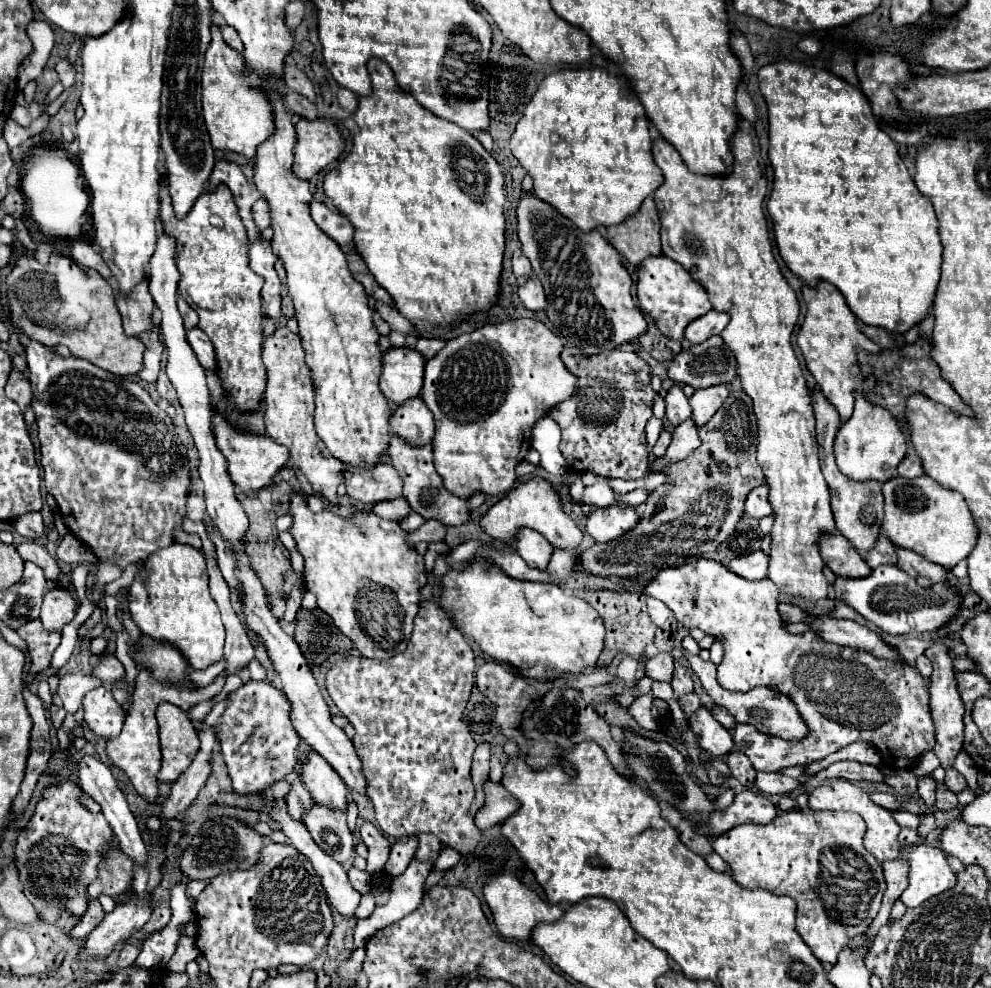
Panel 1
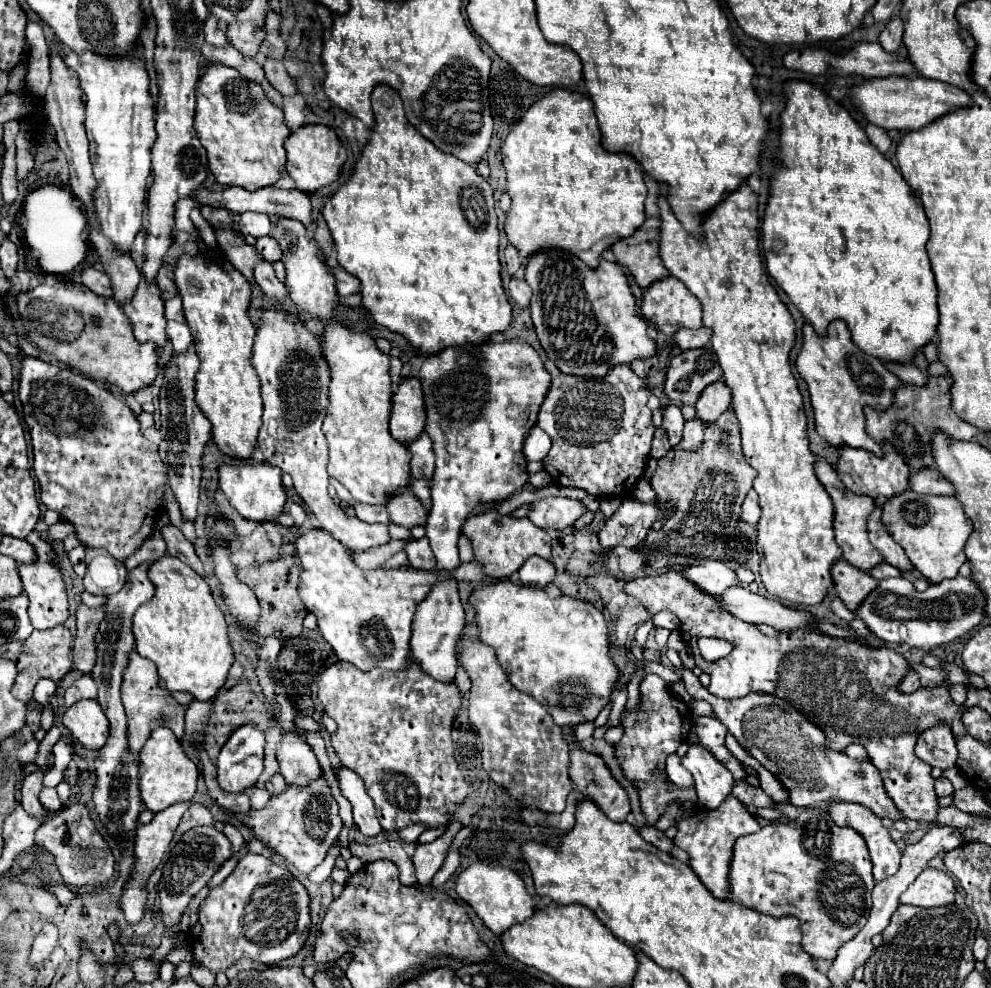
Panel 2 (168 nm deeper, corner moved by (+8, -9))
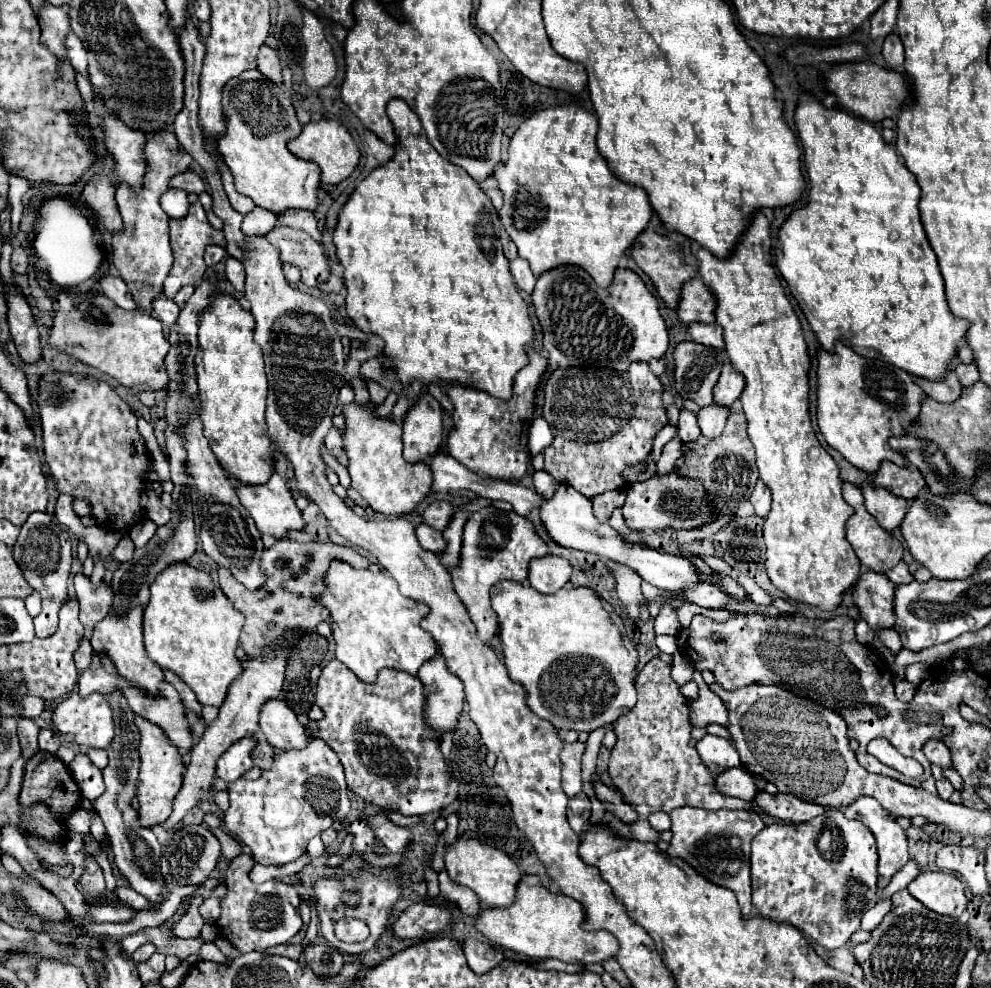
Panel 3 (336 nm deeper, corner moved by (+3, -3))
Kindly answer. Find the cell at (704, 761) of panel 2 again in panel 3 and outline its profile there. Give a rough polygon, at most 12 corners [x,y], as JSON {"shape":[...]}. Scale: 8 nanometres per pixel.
{"shape":[[745,769],[717,775],[723,795],[753,801],[759,791]]}

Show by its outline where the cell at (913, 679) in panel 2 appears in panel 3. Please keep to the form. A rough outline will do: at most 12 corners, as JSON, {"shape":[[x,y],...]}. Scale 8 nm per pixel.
{"shape":[[905,679],[895,683],[895,695],[899,701],[913,699],[915,685]]}

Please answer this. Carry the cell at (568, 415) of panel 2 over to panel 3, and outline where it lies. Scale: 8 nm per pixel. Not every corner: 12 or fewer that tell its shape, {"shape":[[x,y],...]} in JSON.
{"shape":[[647,363],[557,369],[545,471],[621,489],[669,423]]}

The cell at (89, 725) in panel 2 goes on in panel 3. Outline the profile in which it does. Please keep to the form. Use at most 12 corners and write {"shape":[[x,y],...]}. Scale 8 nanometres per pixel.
{"shape":[[69,695],[53,709],[59,737],[107,749],[113,713],[105,695]]}

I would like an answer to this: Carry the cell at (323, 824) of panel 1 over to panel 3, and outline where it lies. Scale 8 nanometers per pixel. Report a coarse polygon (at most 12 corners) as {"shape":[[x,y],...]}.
{"shape":[[319,739],[229,785],[225,829],[261,865],[299,859],[351,809]]}

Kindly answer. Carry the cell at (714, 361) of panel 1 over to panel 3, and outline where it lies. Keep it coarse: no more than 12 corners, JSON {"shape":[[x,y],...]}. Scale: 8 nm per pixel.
{"shape":[[695,341],[673,351],[675,389],[699,407],[713,403],[723,351]]}

